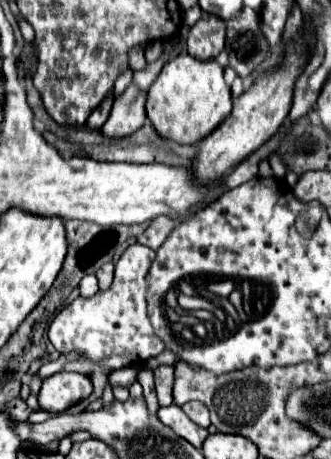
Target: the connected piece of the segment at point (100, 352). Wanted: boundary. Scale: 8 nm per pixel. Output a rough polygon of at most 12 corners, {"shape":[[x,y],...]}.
{"shape":[[130,245],[114,283],[48,327],[104,375],[164,351],[146,315],[154,251]]}

